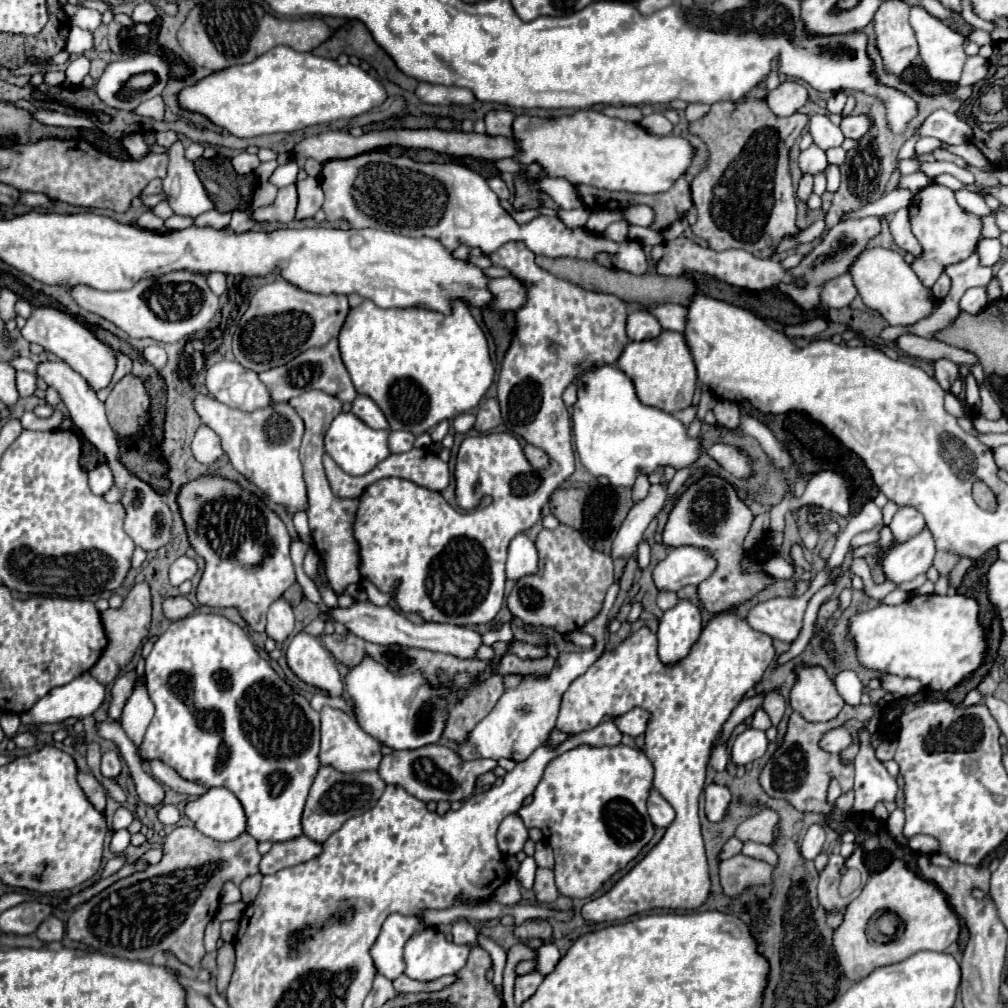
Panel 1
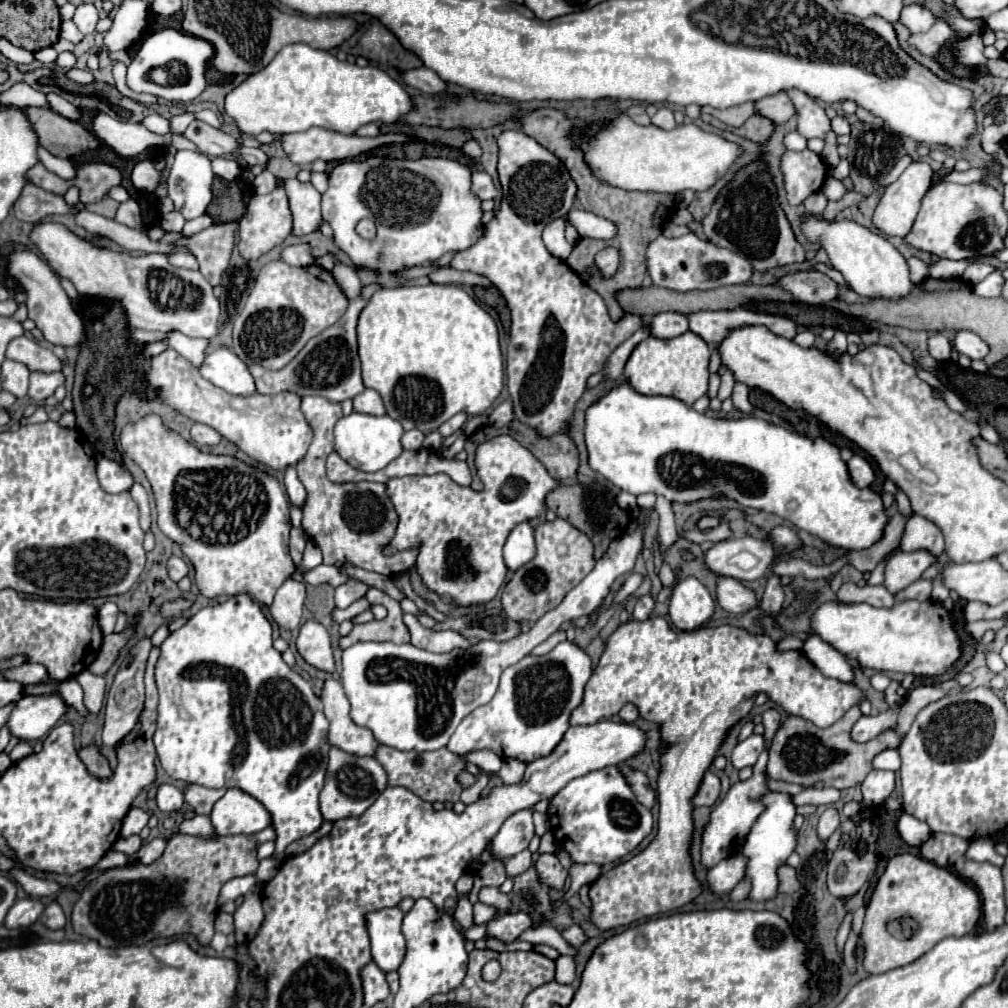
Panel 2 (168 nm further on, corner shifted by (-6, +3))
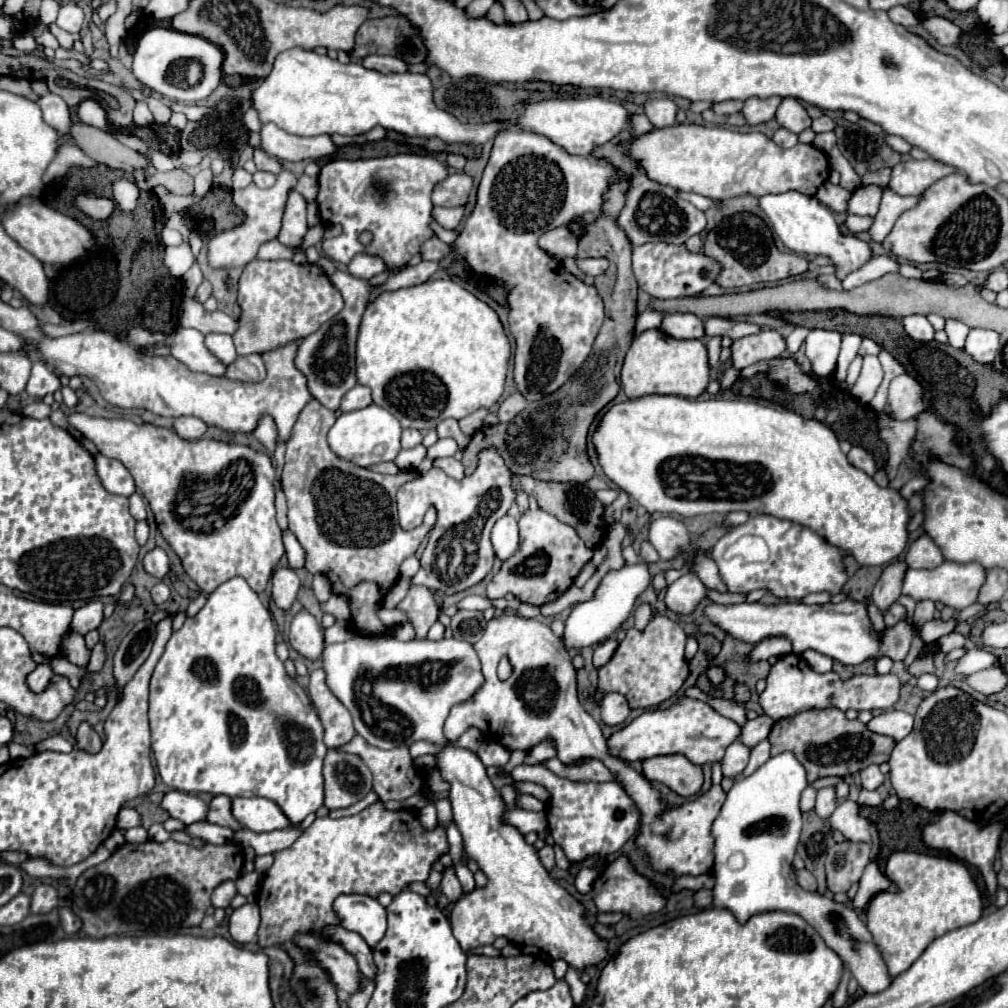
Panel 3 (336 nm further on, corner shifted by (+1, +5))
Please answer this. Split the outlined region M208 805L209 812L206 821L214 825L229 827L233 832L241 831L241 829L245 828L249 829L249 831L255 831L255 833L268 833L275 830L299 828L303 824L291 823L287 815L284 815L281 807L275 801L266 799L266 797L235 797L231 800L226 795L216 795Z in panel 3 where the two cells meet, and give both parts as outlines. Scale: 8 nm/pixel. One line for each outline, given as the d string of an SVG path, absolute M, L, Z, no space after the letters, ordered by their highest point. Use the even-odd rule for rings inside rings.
M216 795L213 800L208 803L209 812L207 820L214 825L222 825L229 827L233 832L241 831L243 825L235 820L232 814L232 800L226 795Z
M235 797L232 799L232 814L243 828L255 833L302 827L288 819L281 807L266 797Z

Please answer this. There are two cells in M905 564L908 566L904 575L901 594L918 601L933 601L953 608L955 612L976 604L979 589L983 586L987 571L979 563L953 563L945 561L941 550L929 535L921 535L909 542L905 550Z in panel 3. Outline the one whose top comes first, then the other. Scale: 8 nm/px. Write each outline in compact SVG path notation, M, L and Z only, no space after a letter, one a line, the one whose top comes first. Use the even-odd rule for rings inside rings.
M926 534L909 542L905 552L904 562L911 569L935 569L945 561L935 541Z
M943 561L935 569L907 568L904 575L901 594L918 601L933 601L953 608L955 612L976 604L979 589L983 586L987 571L979 563L953 563Z

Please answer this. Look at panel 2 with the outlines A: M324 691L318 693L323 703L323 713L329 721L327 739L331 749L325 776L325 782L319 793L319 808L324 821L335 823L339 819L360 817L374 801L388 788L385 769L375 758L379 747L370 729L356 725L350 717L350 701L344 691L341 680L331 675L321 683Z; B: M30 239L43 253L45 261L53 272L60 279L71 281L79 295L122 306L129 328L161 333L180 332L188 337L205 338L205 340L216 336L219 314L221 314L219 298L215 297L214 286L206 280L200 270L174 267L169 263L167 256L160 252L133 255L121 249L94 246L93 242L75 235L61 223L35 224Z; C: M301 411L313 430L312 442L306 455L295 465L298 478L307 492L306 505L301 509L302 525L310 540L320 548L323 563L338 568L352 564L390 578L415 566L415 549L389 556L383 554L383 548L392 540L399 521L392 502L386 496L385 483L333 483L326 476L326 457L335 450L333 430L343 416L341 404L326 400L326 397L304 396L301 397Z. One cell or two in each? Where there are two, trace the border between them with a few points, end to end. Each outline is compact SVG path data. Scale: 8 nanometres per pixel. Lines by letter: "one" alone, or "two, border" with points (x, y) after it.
A: two, border (331, 747), (335, 746), (357, 756), (374, 757)
B: one
C: one

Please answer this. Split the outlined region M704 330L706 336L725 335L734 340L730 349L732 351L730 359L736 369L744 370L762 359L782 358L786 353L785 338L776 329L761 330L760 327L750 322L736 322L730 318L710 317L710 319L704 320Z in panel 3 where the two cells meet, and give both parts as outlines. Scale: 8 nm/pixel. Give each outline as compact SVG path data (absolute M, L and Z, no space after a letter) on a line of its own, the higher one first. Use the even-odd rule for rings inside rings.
M710 317L704 320L706 336L729 336L733 340L761 332L760 327L750 322L736 322L730 318Z
M776 329L761 330L759 334L747 335L734 340L730 359L736 369L744 370L762 359L772 360L786 353L785 338Z

